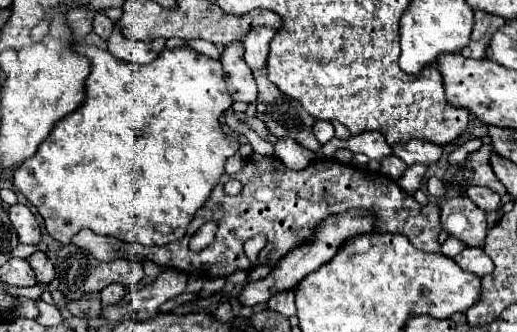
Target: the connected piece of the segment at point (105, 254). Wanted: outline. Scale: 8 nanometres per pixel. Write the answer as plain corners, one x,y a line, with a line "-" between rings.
80,230
80,232
72,238
72,242
74,242
76,246
80,246
82,250
88,250
94,258
98,258
98,260
102,260
102,262
110,262
110,260
116,258
114,250
104,248
104,236
94,234
92,230

